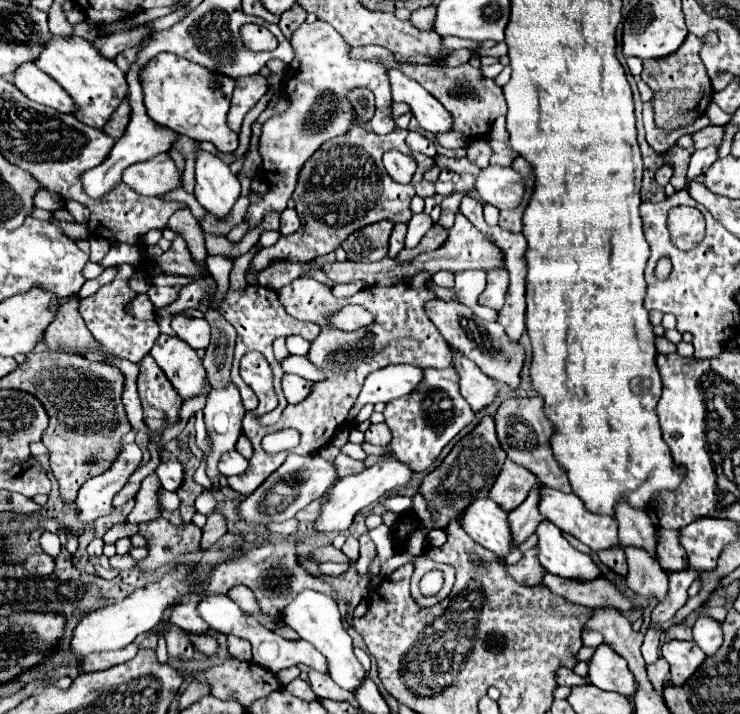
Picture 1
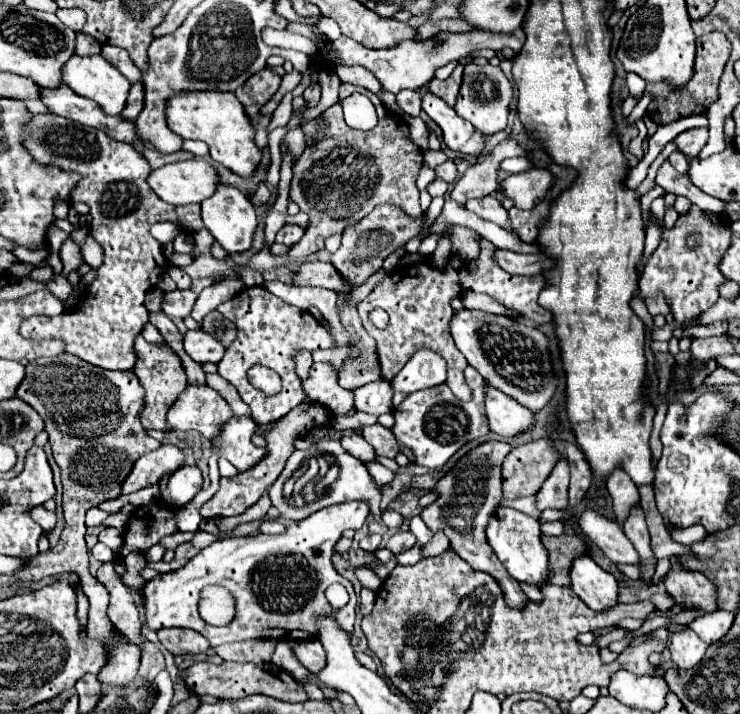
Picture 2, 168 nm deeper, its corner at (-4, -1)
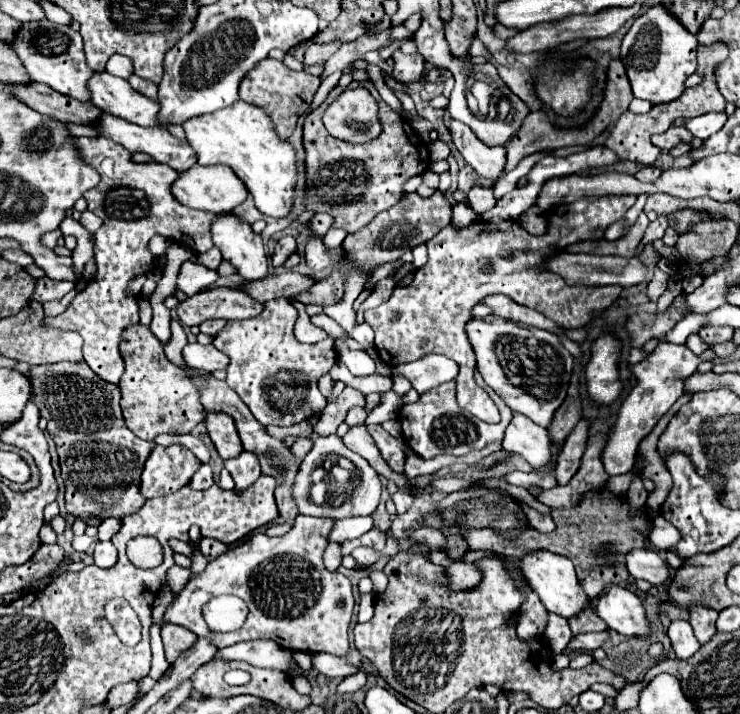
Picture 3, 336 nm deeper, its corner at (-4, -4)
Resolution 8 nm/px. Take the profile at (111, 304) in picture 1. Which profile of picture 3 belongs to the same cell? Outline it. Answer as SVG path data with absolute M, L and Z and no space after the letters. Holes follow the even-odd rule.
M103 136L75 138L75 144L85 160L101 174L101 182L83 196L89 210L103 218L103 226L93 234L97 274L93 282L89 282L87 288L77 294L77 298L63 314L45 320L49 326L79 332L85 340L83 356L89 368L101 380L109 384L119 384L125 368L119 354L121 332L127 326L139 322L137 300L127 298L125 288L131 280L155 266L155 258L147 250L149 240L159 234L179 242L185 248L191 248L193 252L207 252L213 248L211 224L215 214L187 208L173 199L163 205L163 193L171 193L171 185L179 176L167 164L135 164L131 160L131 152Z

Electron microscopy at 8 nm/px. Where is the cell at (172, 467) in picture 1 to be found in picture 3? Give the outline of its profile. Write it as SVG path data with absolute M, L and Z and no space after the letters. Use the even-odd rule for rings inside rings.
M203 464L199 468L199 472L193 476L193 480L189 482L189 488L193 488L193 490L207 490L209 486L213 486L213 468L209 464Z

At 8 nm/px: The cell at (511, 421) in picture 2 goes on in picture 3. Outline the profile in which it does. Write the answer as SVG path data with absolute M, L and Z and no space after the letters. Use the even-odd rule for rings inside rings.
M515 414L507 426L503 448L521 454L533 470L555 466L561 454L561 448L551 440L549 432L523 414Z

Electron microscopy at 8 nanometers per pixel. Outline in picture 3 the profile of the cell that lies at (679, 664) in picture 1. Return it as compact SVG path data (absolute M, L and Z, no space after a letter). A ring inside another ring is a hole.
M673 620L669 624L669 630L667 630L669 638L671 638L671 644L675 648L675 654L677 658L685 660L685 658L691 658L699 648L701 644L697 642L695 634L693 634L693 628L689 622L683 622L683 620Z

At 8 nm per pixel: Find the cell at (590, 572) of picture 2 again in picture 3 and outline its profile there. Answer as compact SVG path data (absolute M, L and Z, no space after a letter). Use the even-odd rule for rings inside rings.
M609 586L597 600L597 614L611 630L623 636L647 638L651 634L651 622L645 614L643 602L627 588Z

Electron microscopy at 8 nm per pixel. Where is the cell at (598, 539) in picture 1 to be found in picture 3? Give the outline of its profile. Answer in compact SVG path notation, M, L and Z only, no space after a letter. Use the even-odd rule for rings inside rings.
M631 550L627 554L627 568L633 578L641 578L651 582L653 586L665 586L673 580L667 560L655 550Z

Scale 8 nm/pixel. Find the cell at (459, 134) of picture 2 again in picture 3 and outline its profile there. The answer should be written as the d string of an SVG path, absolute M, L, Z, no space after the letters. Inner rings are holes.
M451 120L449 126L451 132L451 140L455 144L455 148L463 154L463 158L475 168L475 172L489 180L489 182L497 182L505 170L505 148L501 146L487 146L483 144L473 132L471 128L467 128L463 122Z

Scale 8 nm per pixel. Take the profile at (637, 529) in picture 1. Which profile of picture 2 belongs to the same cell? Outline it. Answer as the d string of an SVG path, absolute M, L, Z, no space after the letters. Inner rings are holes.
M615 469L613 475L607 479L607 491L613 501L613 515L617 523L625 523L631 509L639 505L639 491L637 485L627 477L625 471Z

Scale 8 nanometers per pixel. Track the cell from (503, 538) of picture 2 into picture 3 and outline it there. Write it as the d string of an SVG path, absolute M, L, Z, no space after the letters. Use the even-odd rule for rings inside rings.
M539 550L539 552L527 554L525 558L521 558L521 562L523 562L521 568L523 568L523 574L525 574L527 582L531 584L533 592L539 594L541 602L545 604L545 608L549 612L553 612L557 616L563 616L563 618L573 618L579 612L583 612L583 608L589 604L583 588L579 588L575 568L573 568L571 560L567 560L565 556L549 554L545 550Z

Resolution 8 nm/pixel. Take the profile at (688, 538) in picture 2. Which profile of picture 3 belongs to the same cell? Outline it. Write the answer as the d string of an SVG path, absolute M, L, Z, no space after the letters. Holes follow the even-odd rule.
M657 516L653 524L655 524L655 528L649 534L649 540L651 540L653 546L657 546L659 550L665 550L665 548L669 548L669 546L679 542L679 538L681 538L679 530L671 522L663 520L663 516Z

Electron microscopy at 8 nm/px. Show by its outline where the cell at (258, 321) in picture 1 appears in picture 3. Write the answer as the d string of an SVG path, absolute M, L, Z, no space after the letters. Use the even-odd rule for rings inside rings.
M275 298L267 302L267 308L257 318L229 320L225 330L221 330L213 340L213 346L231 360L227 368L227 384L239 394L239 398L263 426L293 426L311 418L313 414L321 414L327 406L317 382L337 362L337 354L333 350L331 338L315 344L297 342L293 336L295 320L295 306L285 298ZM281 372L301 376L277 378Z

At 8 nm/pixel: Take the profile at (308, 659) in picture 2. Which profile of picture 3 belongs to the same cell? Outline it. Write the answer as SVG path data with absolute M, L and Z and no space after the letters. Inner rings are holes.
M313 654L311 658L313 658L313 666L331 678L347 678L361 670L359 666L349 664L345 658L331 656L331 654Z

